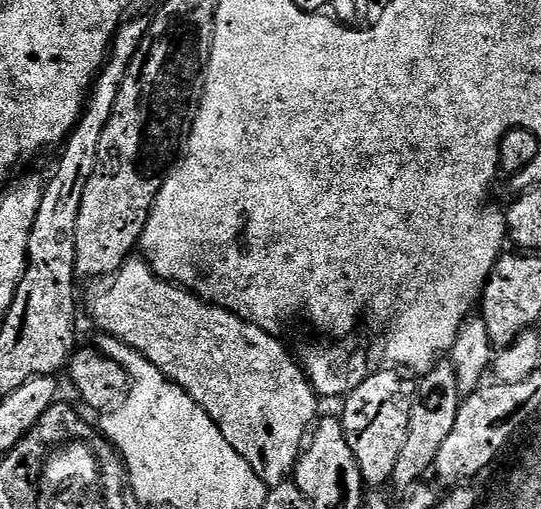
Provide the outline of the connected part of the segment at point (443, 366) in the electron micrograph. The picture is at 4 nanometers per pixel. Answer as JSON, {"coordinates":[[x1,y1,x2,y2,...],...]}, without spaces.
{"coordinates":[[449,359,440,360,430,366,422,374,417,385,417,396,413,403,413,415,409,421,409,439,405,439,405,447,397,458,394,484,399,484,403,491,410,491,424,480,426,473,430,474,435,467,437,451,453,431,453,423,457,419,457,411,463,404,464,394,459,392,455,364]]}

